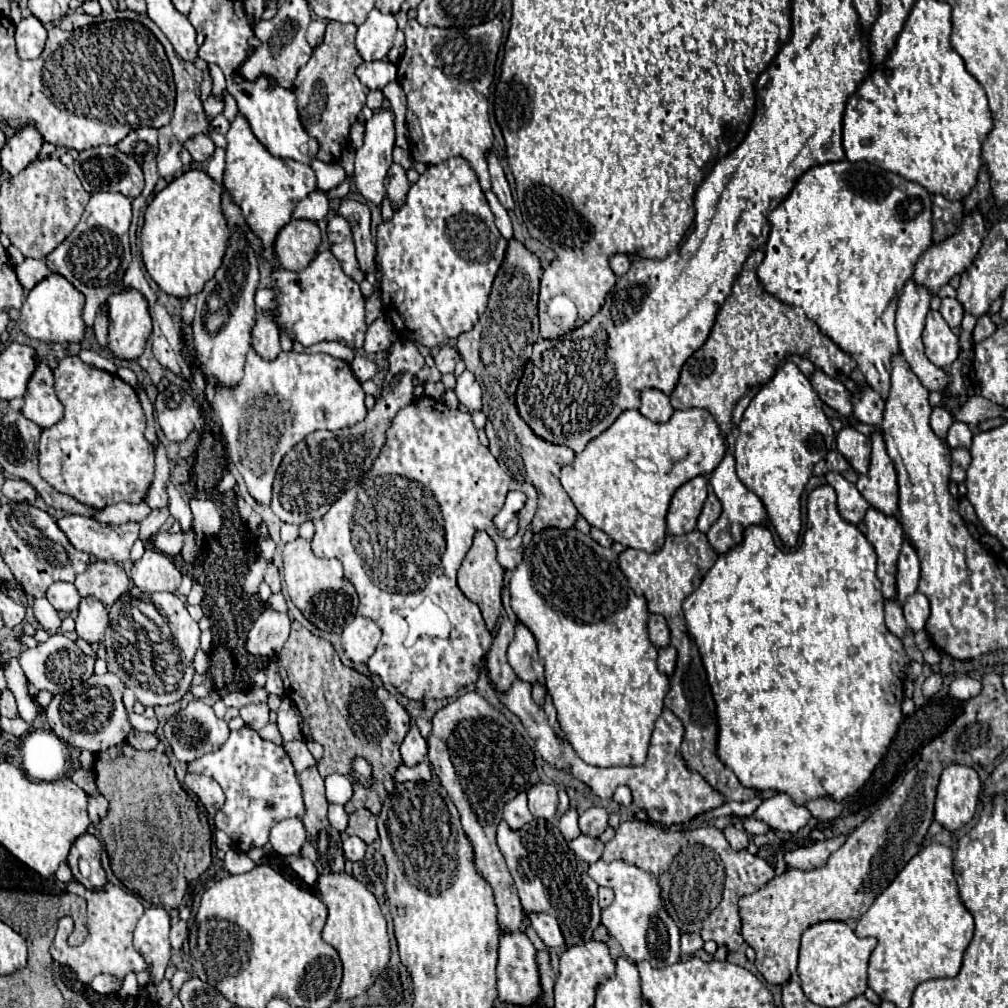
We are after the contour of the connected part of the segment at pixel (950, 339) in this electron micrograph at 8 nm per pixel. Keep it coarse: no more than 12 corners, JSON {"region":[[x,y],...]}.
{"region":[[938,310],[928,312],[922,340],[926,358],[950,368],[958,336]]}

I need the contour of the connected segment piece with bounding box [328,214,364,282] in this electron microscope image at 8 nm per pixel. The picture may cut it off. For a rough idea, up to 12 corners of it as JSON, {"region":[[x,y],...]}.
{"region":[[344,216],[328,220],[330,252],[344,274],[362,282],[352,226]]}

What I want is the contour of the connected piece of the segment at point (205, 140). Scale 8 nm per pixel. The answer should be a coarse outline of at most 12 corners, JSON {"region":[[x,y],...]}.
{"region":[[206,134],[186,140],[194,162],[206,162],[216,150]]}

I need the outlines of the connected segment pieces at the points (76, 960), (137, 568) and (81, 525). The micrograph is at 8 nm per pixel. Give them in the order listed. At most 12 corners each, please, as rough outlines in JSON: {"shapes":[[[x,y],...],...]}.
{"shapes":[[[114,884],[66,890],[88,902],[80,946],[56,938],[52,958],[82,984],[124,978],[146,962],[132,944],[140,900]],[[146,550],[130,578],[142,592],[174,592],[182,574],[162,552]],[[66,514],[74,548],[118,564],[130,558],[138,522],[112,526]]]}

